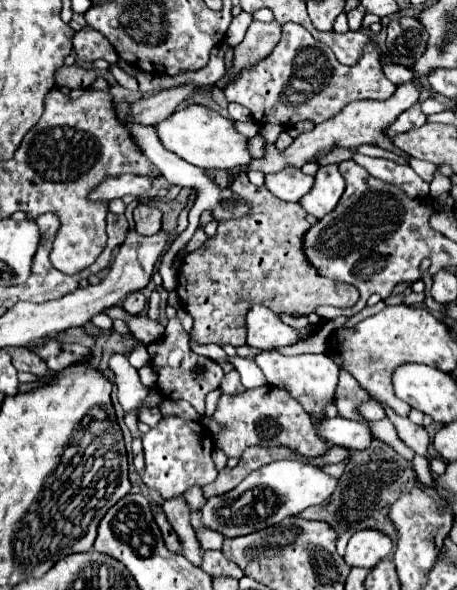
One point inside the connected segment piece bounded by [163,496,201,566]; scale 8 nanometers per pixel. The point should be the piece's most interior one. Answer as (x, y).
(177, 513)

